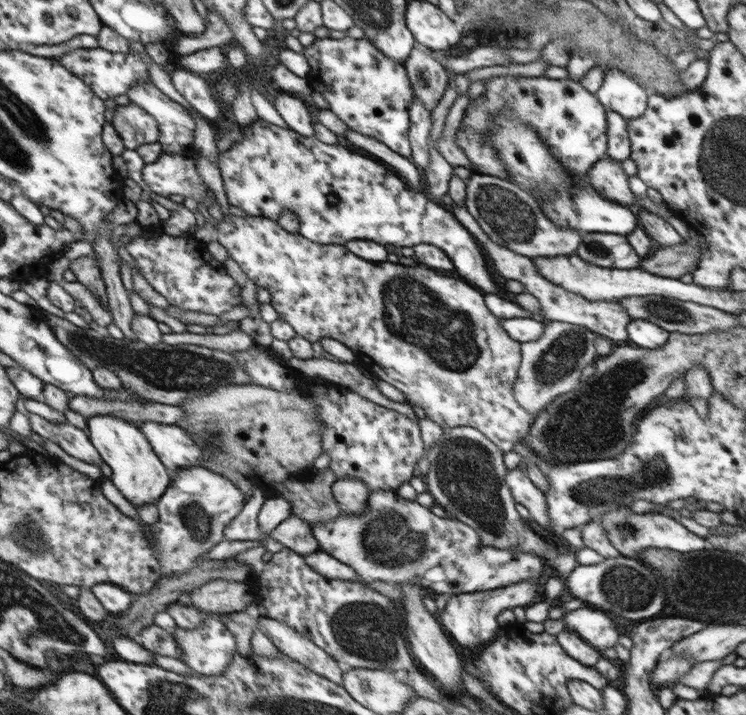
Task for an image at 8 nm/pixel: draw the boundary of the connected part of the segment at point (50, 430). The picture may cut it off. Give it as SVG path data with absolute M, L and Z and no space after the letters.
M25 412L30 419L30 426L33 434L39 434L55 442L68 454L86 464L102 463L102 458L97 448L90 442L87 431L76 428L68 422L58 424L50 422L33 412Z

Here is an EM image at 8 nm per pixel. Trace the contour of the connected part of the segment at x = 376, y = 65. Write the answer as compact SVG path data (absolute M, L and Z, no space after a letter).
M351 37L316 39L302 54L310 63L309 85L326 98L329 110L347 127L383 142L400 156L411 156L409 108L414 92L404 64L388 59L370 41Z

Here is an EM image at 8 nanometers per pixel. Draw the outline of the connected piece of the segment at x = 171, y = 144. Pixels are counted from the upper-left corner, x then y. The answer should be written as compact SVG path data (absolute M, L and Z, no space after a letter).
M138 81L126 96L146 110L154 121L158 123L159 137L157 142L161 144L163 152L183 152L192 145L196 120L194 116L164 95L152 82Z

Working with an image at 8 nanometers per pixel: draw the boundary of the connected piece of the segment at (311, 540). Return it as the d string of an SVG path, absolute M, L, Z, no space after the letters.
M293 511L290 512L288 519L271 531L270 538L280 541L285 547L291 548L301 556L321 550L320 543L312 534L311 526L300 516L296 517Z

